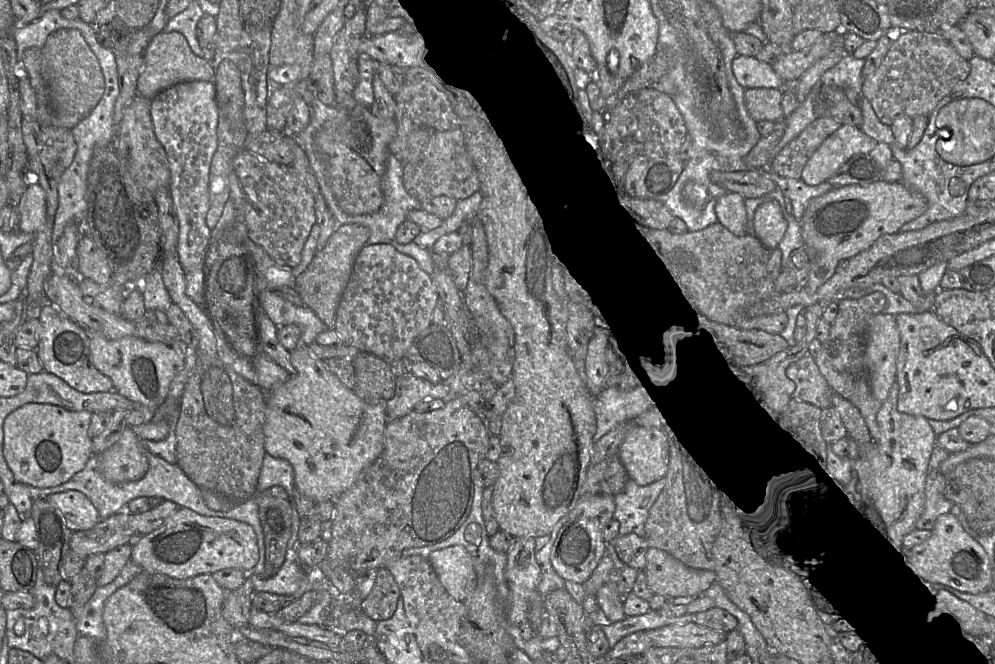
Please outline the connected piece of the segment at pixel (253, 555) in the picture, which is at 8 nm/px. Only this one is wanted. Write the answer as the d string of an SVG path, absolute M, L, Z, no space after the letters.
M179 507L156 530L138 536L131 553L131 560L145 571L176 579L213 574L226 568L250 572L259 557L257 537L252 526L234 519L204 516L185 507Z

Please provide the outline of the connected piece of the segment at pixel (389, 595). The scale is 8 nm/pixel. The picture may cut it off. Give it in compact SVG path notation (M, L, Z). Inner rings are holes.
M387 567L378 569L376 582L362 601L363 611L376 622L391 618L402 598L401 589Z

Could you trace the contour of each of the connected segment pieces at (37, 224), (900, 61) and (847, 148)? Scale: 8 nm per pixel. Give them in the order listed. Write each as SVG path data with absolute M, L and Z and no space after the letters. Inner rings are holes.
M38 183L27 186L18 211L21 231L35 234L44 224L46 220L45 191Z
M918 30L896 32L881 65L872 75L864 78L861 95L870 102L877 118L883 124L891 126L899 115L906 115L912 119L919 115L929 116L936 105L950 94L953 87L968 77L970 70L969 62L939 33Z
M841 124L811 152L801 171L801 182L815 186L827 181L850 158L869 152L876 143L859 127Z

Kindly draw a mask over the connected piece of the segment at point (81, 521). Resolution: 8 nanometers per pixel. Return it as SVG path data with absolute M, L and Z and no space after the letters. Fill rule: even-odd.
M68 490L47 499L61 511L72 532L89 530L101 520L95 506L80 491Z

